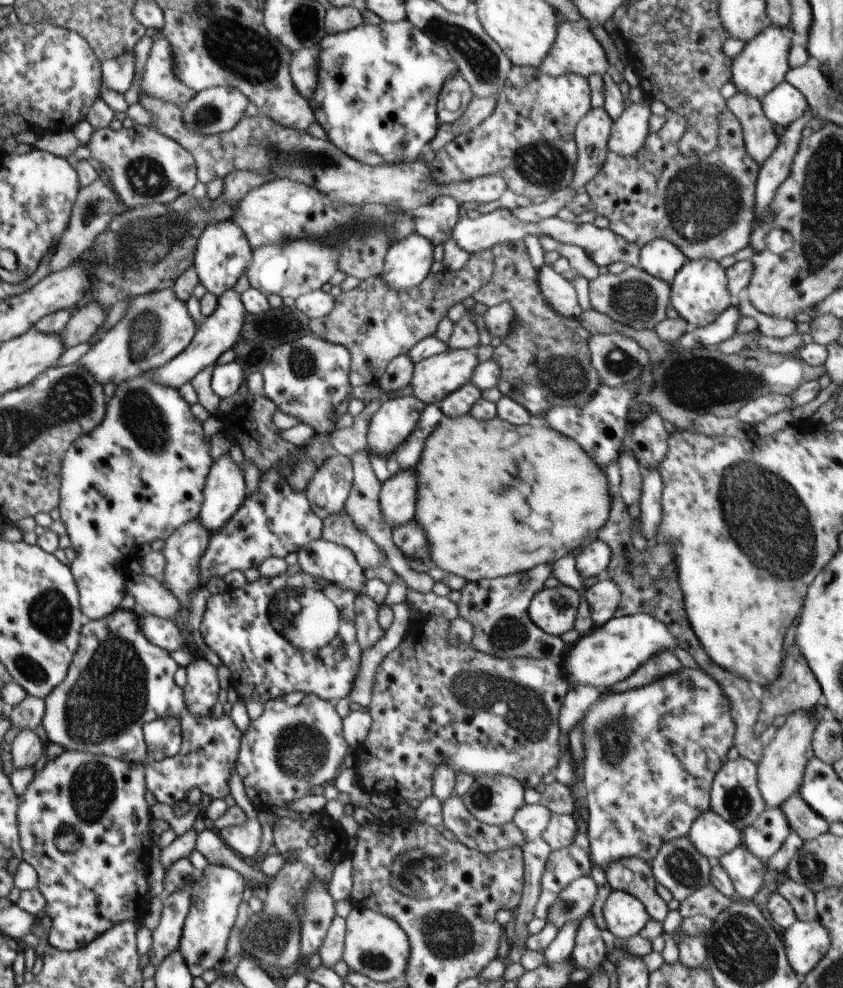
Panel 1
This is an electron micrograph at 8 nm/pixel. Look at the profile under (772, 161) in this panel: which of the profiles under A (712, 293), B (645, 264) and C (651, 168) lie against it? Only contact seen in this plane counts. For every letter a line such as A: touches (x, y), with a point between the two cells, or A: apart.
A: apart
B: apart
C: touches (754, 195)

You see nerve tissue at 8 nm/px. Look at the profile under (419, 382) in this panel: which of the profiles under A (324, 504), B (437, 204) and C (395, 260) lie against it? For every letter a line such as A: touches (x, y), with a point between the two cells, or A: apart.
A: apart
B: apart
C: apart

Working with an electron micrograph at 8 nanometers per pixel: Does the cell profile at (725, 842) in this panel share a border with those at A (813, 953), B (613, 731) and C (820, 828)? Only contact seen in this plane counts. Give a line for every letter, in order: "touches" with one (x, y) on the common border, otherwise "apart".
A: apart
B: touches (695, 819)
C: apart

